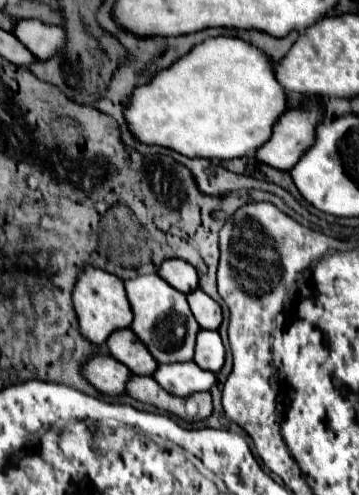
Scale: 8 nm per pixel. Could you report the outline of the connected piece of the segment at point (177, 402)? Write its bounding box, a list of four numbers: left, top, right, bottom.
[127,375,191,419]

